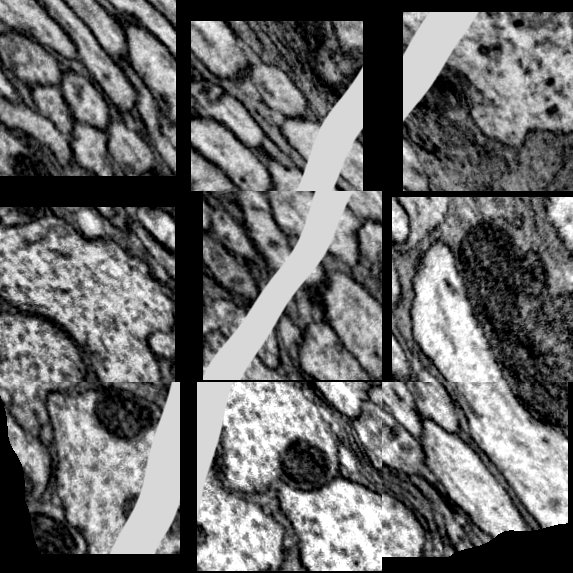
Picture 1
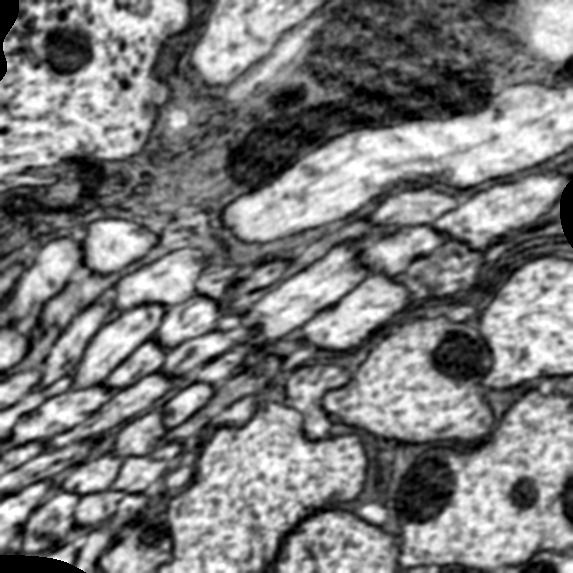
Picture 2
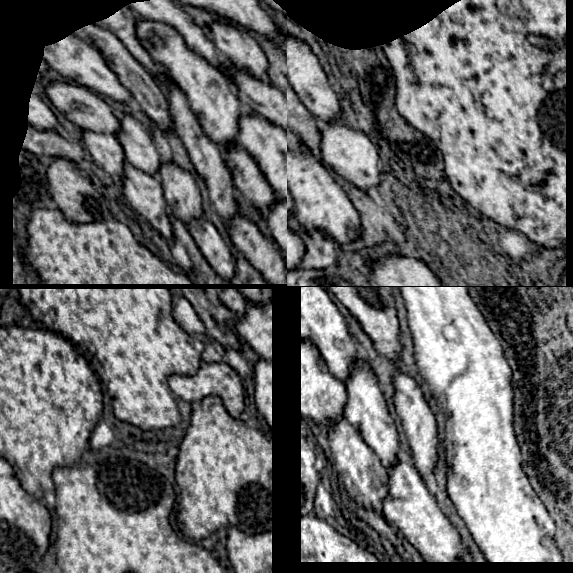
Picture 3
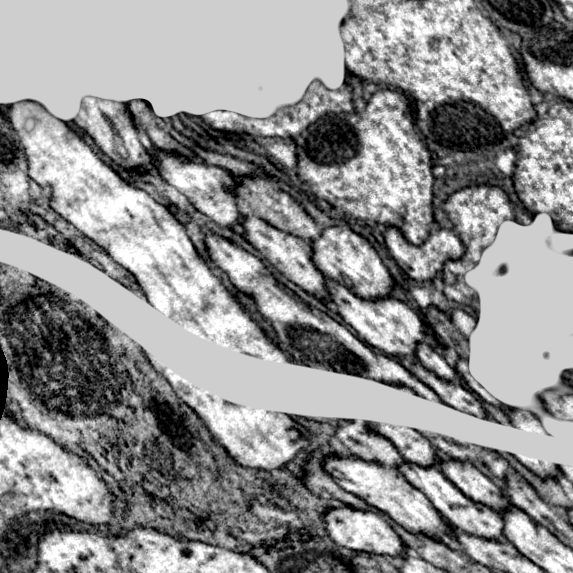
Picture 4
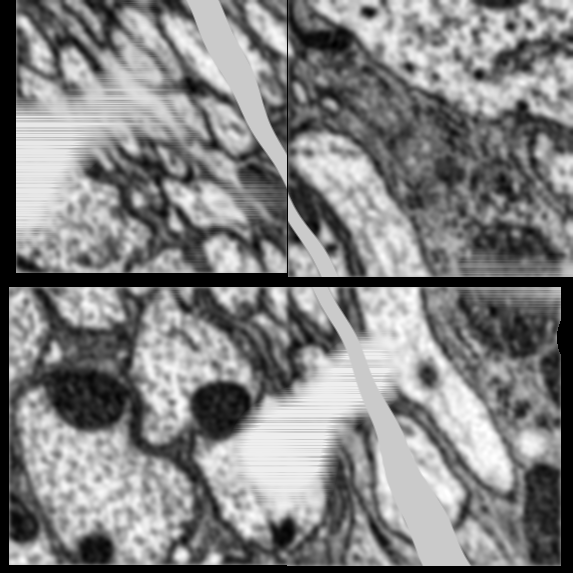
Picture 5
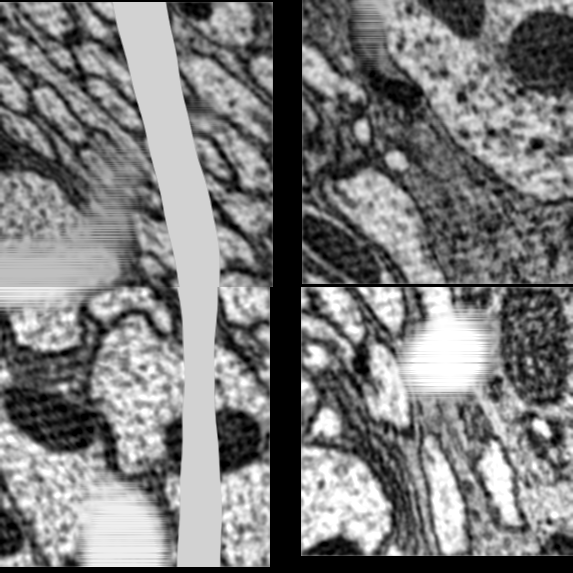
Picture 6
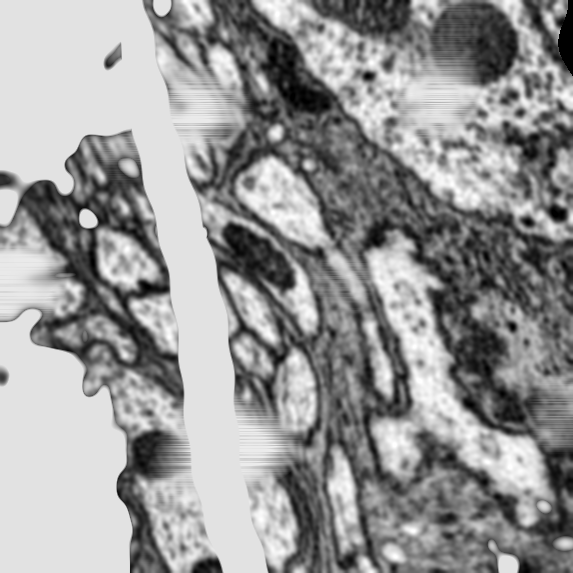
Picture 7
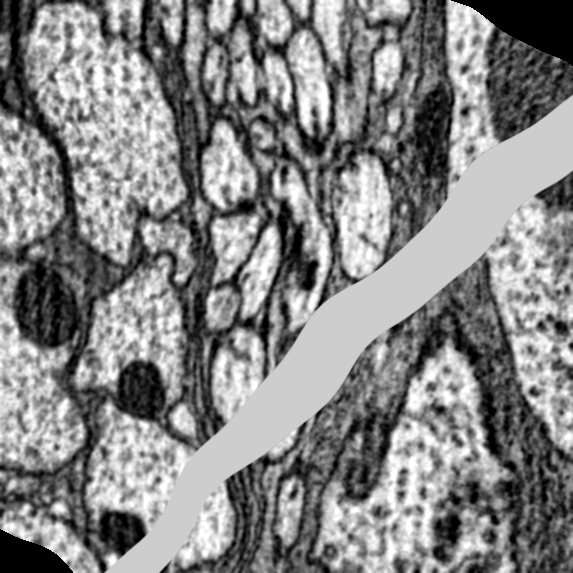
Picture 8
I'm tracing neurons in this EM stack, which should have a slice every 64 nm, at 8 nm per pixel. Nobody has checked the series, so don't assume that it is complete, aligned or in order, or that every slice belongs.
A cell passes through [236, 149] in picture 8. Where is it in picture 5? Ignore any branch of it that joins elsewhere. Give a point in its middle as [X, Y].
[210, 207]

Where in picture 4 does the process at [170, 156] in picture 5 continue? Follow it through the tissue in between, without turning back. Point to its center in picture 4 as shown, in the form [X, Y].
[429, 359]

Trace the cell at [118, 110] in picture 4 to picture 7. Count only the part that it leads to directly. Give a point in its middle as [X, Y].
[340, 485]

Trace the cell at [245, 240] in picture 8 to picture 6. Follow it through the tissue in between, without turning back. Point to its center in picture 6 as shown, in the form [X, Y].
[242, 287]

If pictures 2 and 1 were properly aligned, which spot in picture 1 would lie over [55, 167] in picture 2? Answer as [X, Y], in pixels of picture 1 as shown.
[357, 56]

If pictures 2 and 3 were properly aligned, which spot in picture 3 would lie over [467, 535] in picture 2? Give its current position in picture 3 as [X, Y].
[85, 531]

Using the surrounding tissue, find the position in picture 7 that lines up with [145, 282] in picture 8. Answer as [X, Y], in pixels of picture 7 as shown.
[93, 370]

